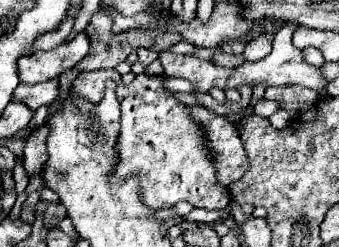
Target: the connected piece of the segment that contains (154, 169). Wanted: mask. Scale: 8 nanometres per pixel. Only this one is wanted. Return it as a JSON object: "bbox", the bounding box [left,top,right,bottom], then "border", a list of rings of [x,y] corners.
{"bbox":[71,69,231,209],"border":[[[101,69],[101,71],[85,71],[79,73],[71,91],[91,103],[99,103],[103,99],[103,89],[105,81],[113,79],[117,83],[117,99],[121,103],[121,129],[117,137],[117,167],[113,171],[113,181],[123,181],[125,177],[135,175],[139,179],[139,189],[141,189],[141,201],[149,209],[169,209],[179,201],[189,201],[193,207],[203,207],[203,209],[223,209],[231,203],[231,195],[227,187],[223,187],[215,179],[215,165],[213,159],[207,151],[203,133],[199,131],[199,125],[189,117],[189,111],[185,109],[183,103],[179,103],[171,91],[163,87],[163,77],[151,77],[151,75],[137,75],[133,83],[123,85],[119,79],[121,75],[115,69]]]}

